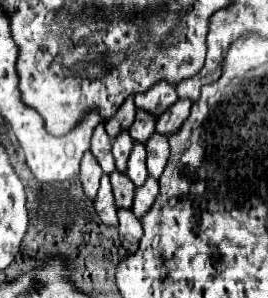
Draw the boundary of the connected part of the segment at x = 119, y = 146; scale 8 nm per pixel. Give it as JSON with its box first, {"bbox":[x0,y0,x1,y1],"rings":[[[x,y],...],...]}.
{"bbox":[113,132,133,172],"rings":[[[119,132],[119,136],[115,136],[113,140],[113,156],[115,156],[115,166],[119,172],[127,170],[127,158],[131,148],[133,148],[133,140],[129,132]]]}

